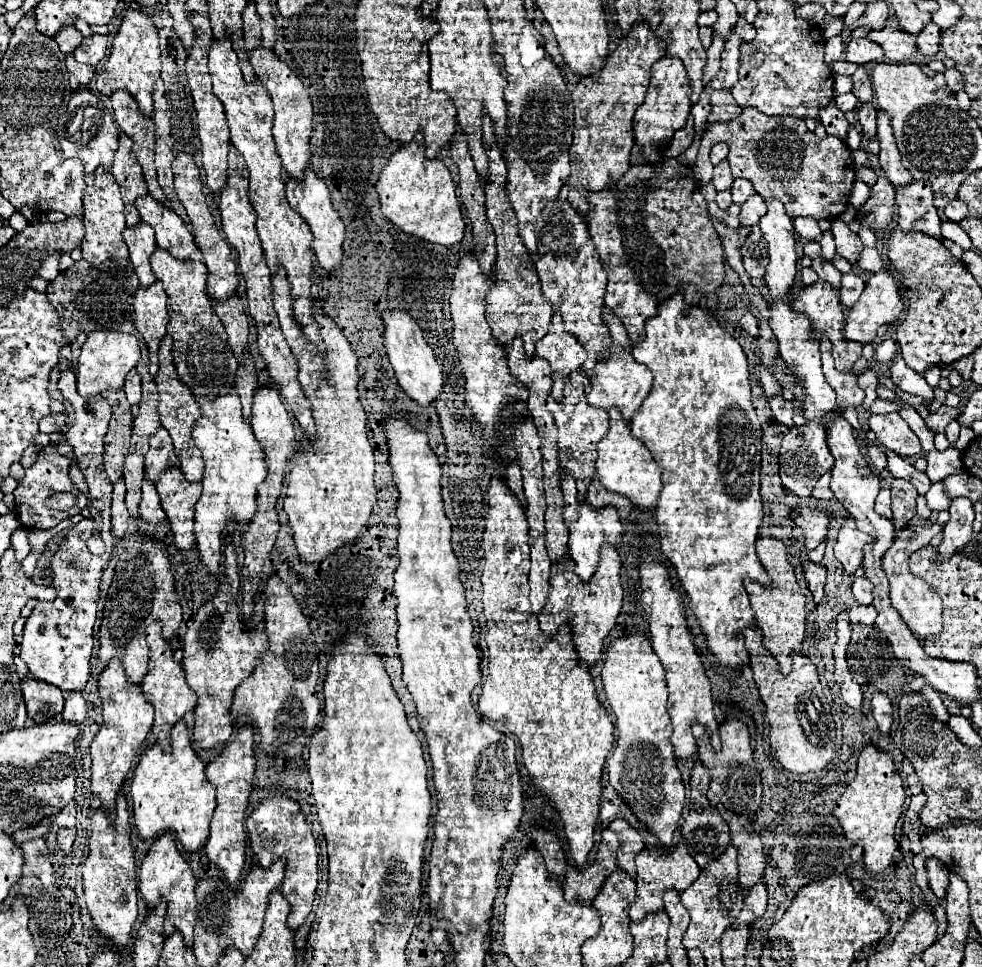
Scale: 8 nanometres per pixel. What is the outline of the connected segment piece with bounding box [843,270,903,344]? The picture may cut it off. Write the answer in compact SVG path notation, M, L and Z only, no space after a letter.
M881 270L879 274L873 274L869 278L861 298L851 308L843 336L845 340L871 344L877 336L879 326L895 322L901 312L903 302L897 282L891 274Z

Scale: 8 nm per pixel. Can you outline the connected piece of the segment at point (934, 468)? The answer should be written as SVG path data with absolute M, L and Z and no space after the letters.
M949 446L945 452L933 450L931 454L927 454L927 478L931 482L941 482L951 474L959 474L963 470L963 460L961 460L961 452L955 446Z

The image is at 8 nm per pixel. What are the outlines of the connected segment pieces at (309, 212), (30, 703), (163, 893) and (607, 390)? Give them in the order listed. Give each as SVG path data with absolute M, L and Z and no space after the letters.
M305 168L305 178L301 182L293 182L293 178L287 180L287 200L289 200L291 208L301 214L301 218L309 224L309 228L313 232L311 250L315 252L317 262L327 270L337 268L337 264L341 262L341 256L343 256L341 244L345 238L345 226L343 226L339 214L331 206L329 190L327 190L325 182L311 168Z
M29 677L21 681L21 688L27 714L35 722L49 722L63 711L65 699L59 688Z
M165 832L163 836L159 836L147 856L143 858L141 864L141 874L139 874L139 890L143 894L143 900L147 902L149 908L157 906L157 902L165 900L167 902L167 926L173 930L181 930L185 936L185 944L191 946L193 944L193 926L195 926L195 916L197 916L197 900L195 900L195 876L187 864L187 860L181 856L173 834Z
M603 306L603 312L601 314L603 314L603 320L605 320L605 324L609 328L609 334L611 334L611 346L609 346L607 356L595 364L593 374L589 376L593 390L589 392L587 402L591 406L603 408L603 410L607 410L611 406L617 406L623 412L625 420L629 422L631 420L631 414L637 412L637 408L641 406L641 402L649 394L651 382L653 382L653 374L651 374L649 368L645 368L643 364L639 364L639 362L633 360L633 356L631 356L633 342L629 340L623 322L607 306Z

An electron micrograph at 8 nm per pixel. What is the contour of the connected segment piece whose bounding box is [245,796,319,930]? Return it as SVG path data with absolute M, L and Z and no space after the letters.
M265 796L257 802L255 810L245 822L245 828L251 840L255 864L271 866L281 856L287 860L285 878L283 878L283 896L291 904L287 924L293 930L299 928L309 916L313 906L313 896L317 890L317 860L319 860L317 840L311 832L311 826L305 822L301 806L287 796Z

